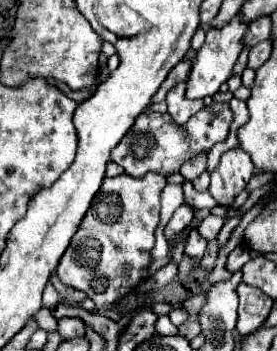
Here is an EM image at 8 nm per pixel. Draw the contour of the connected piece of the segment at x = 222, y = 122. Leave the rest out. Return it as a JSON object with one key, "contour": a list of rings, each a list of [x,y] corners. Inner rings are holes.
{"contour":[[[211,103],[211,107],[203,107],[185,125],[177,125],[169,113],[141,113],[135,125],[121,139],[123,147],[119,149],[117,145],[117,149],[111,151],[111,159],[119,163],[131,177],[143,177],[149,171],[169,177],[179,173],[179,167],[185,161],[191,161],[201,153],[207,155],[215,143],[225,141],[231,123],[233,111],[229,103]]]}

